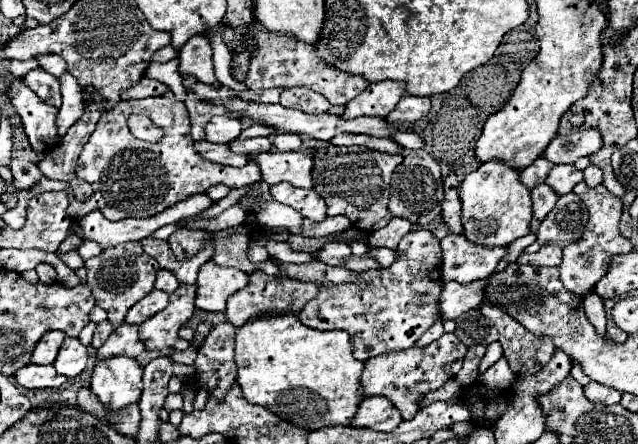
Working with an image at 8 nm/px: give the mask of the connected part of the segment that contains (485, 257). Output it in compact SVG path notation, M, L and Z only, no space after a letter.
M448 234L440 240L442 246L442 278L460 284L470 284L488 278L498 262L506 256L508 246L486 248L472 244L464 234Z

